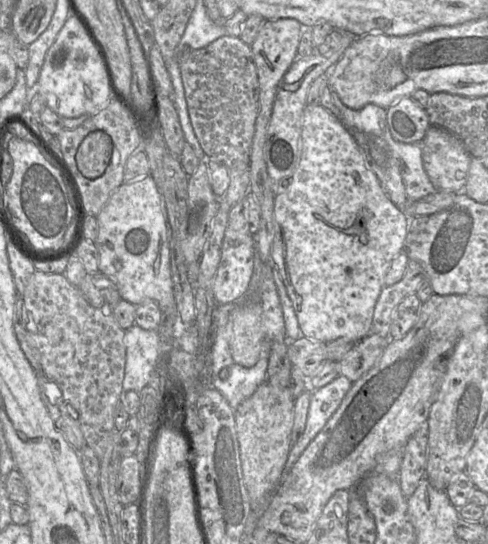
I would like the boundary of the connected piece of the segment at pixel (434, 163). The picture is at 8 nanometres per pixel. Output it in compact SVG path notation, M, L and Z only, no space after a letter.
M430 126L421 142L424 169L436 191L462 192L472 156L452 133Z

